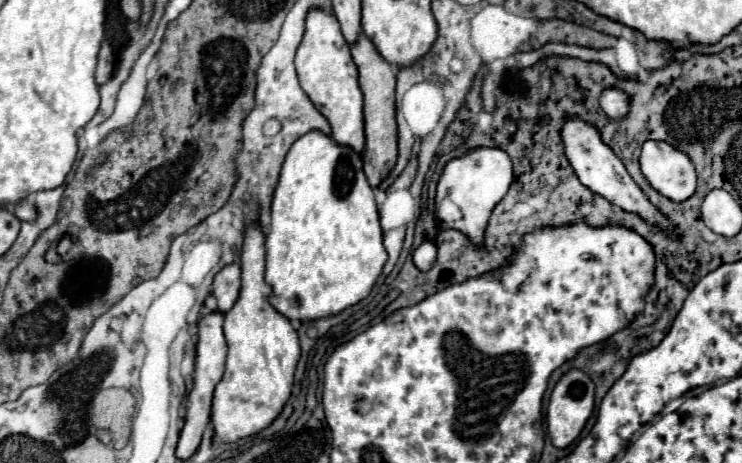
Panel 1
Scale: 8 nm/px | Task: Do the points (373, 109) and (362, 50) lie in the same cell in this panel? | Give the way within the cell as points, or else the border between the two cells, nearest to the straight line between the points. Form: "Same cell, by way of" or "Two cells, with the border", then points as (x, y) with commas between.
Same cell, by way of (377, 79)

